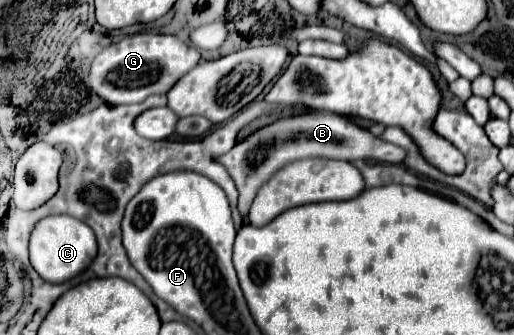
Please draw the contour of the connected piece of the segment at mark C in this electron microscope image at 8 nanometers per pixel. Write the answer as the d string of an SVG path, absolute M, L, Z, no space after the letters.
M49 215L35 223L29 237L29 261L33 269L49 283L63 283L89 267L97 255L97 241L93 229L69 215Z

